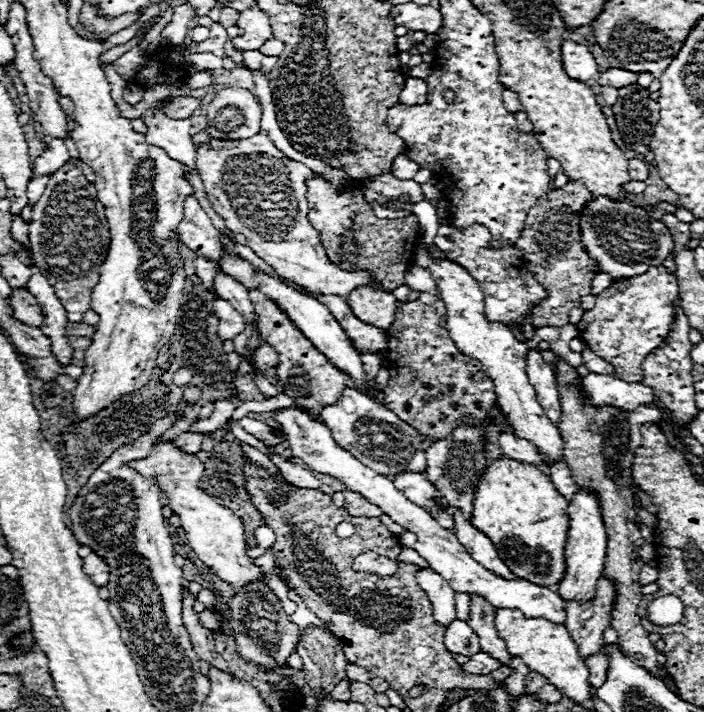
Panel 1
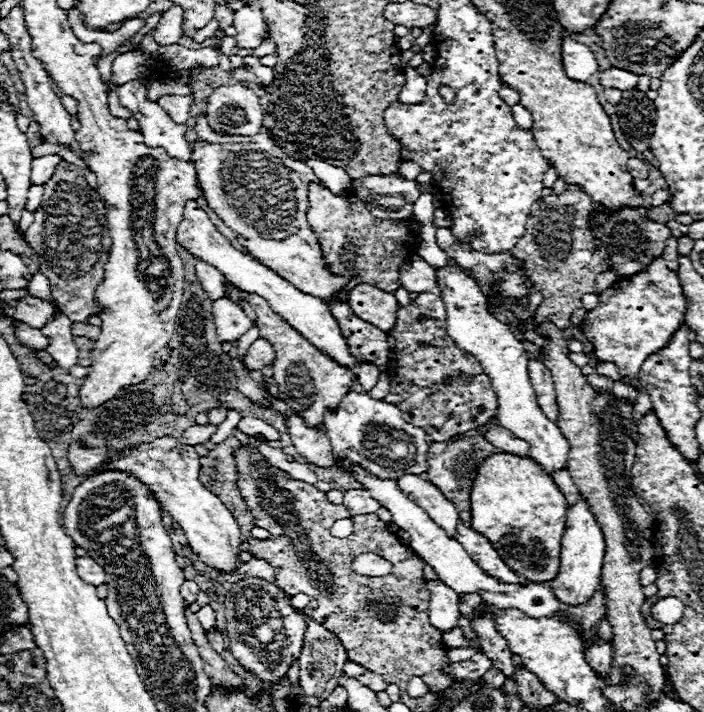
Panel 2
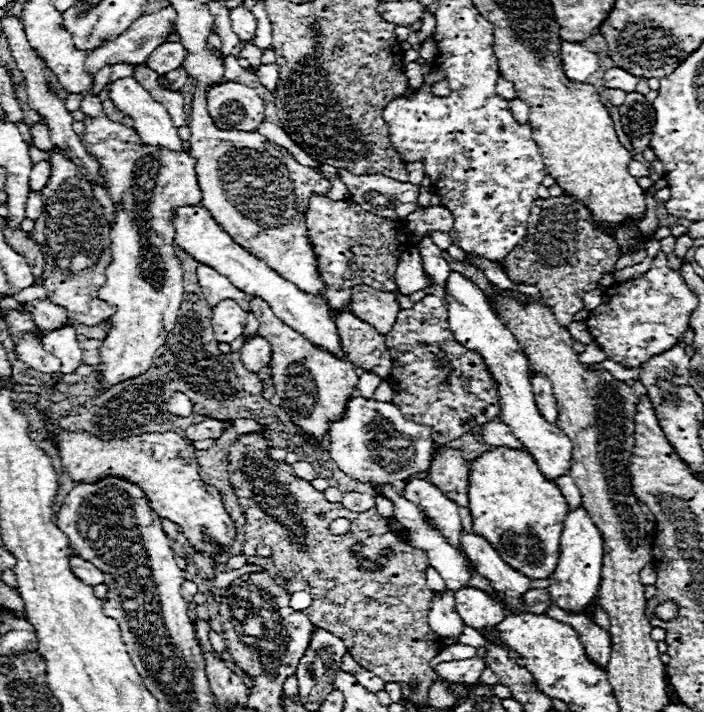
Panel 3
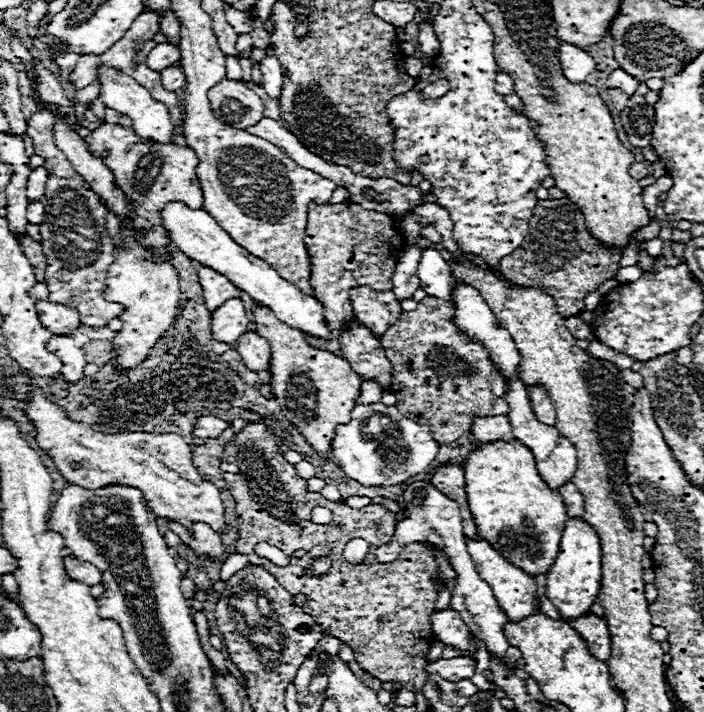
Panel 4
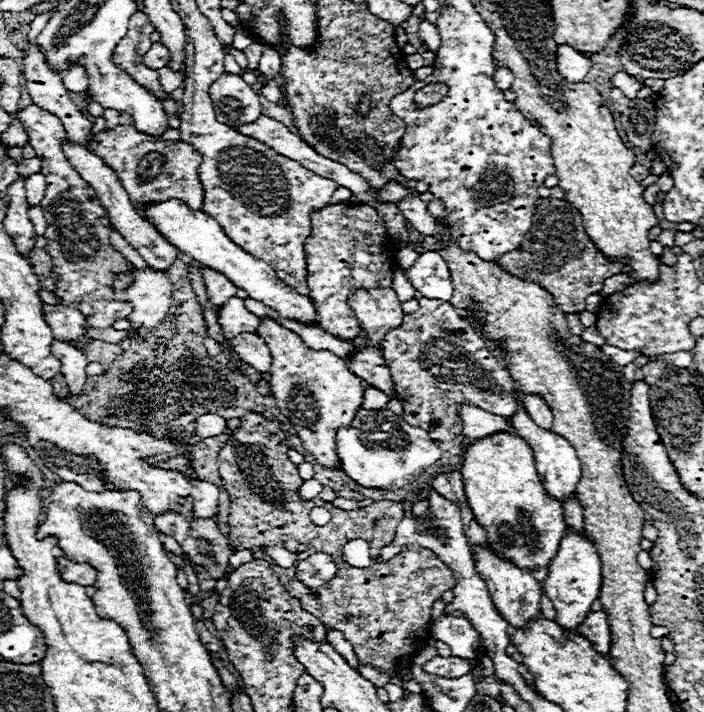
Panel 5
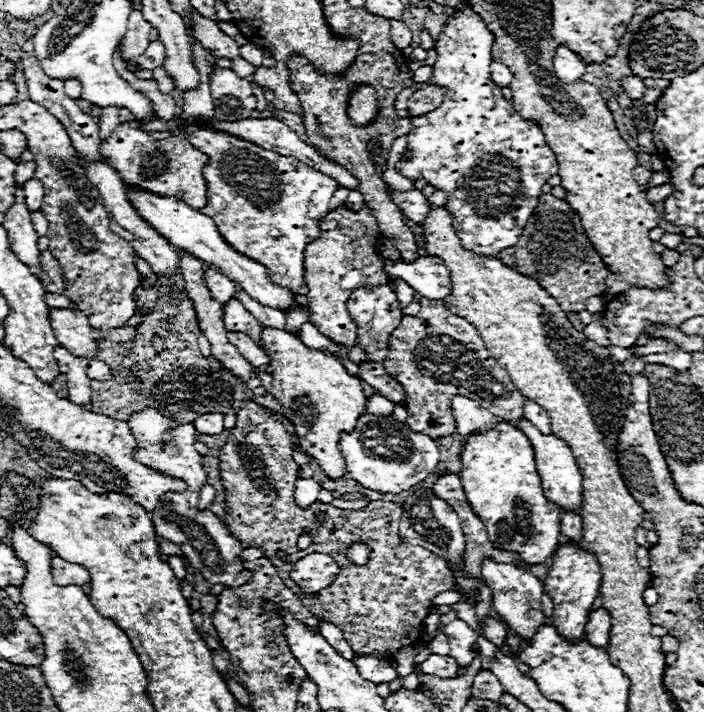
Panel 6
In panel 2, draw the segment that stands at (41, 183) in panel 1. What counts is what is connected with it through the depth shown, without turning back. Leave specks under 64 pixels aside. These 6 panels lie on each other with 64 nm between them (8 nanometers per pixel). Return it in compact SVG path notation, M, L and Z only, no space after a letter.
M30 186L26 210L30 210L30 212L36 212L36 210L40 208L40 202L42 202L42 194L44 194L44 186Z

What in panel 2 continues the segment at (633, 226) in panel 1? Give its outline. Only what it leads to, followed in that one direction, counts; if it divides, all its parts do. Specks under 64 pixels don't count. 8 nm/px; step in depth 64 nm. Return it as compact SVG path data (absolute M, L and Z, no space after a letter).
M624 208L614 214L604 214L604 212L594 212L594 228L598 230L598 238L610 252L612 268L618 272L618 276L632 276L636 274L642 266L652 262L652 258L660 256L664 252L664 242L670 238L670 230L664 224L646 220L646 216L638 214L636 210Z

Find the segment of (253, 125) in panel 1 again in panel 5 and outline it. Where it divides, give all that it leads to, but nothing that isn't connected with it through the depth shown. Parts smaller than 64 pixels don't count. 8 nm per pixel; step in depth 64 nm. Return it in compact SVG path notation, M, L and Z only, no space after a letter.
M224 72L210 88L216 120L228 126L238 126L256 120L262 114L258 94L240 76Z

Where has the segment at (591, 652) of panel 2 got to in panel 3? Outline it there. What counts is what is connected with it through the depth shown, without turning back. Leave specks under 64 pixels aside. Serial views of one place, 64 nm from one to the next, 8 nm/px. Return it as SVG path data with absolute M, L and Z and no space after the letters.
M558 606L548 608L546 614L556 620L564 620L564 624L572 624L572 628L576 628L576 632L580 632L580 640L584 640L584 648L586 648L590 660L600 666L608 664L612 644L610 644L610 634L606 628L598 626L586 614L568 614L568 612L560 610Z

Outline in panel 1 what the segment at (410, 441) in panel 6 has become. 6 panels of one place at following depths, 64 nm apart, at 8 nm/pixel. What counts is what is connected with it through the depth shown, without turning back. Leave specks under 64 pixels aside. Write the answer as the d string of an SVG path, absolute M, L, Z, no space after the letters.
M346 388L342 398L330 406L328 410L322 412L320 416L324 424L328 424L332 438L340 448L352 452L362 464L368 464L374 472L380 472L382 476L396 476L400 472L424 472L426 470L426 460L424 460L424 436L400 420L388 406L376 402L374 398Z

